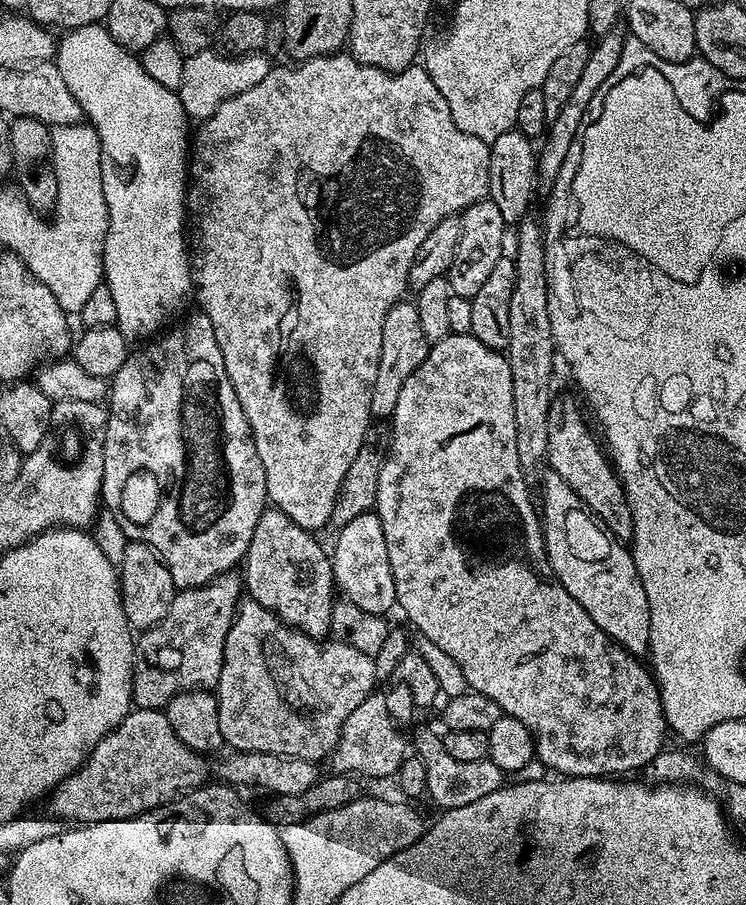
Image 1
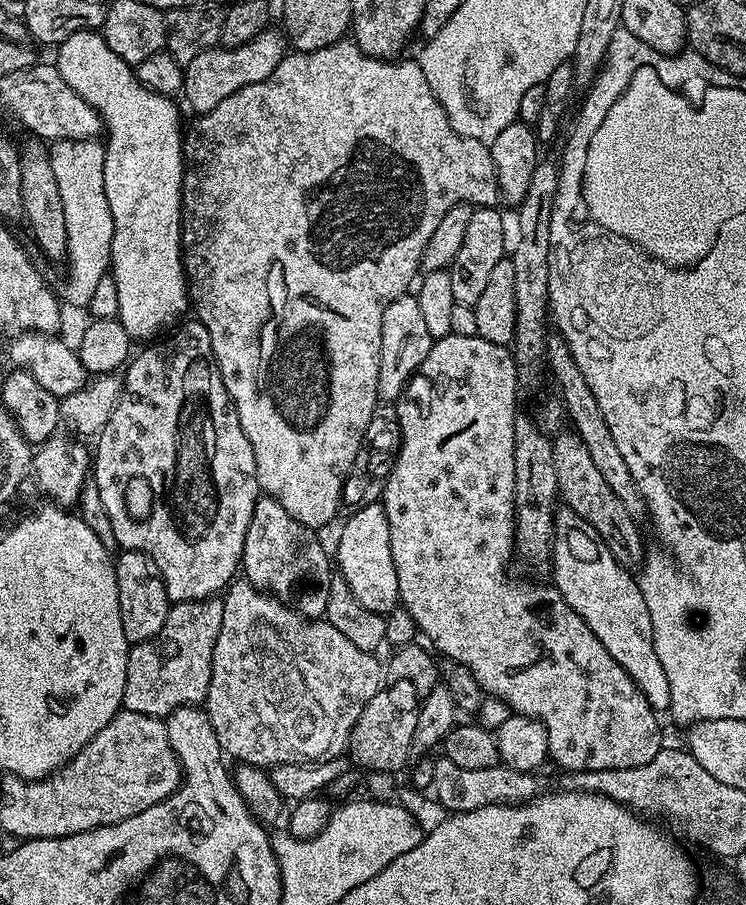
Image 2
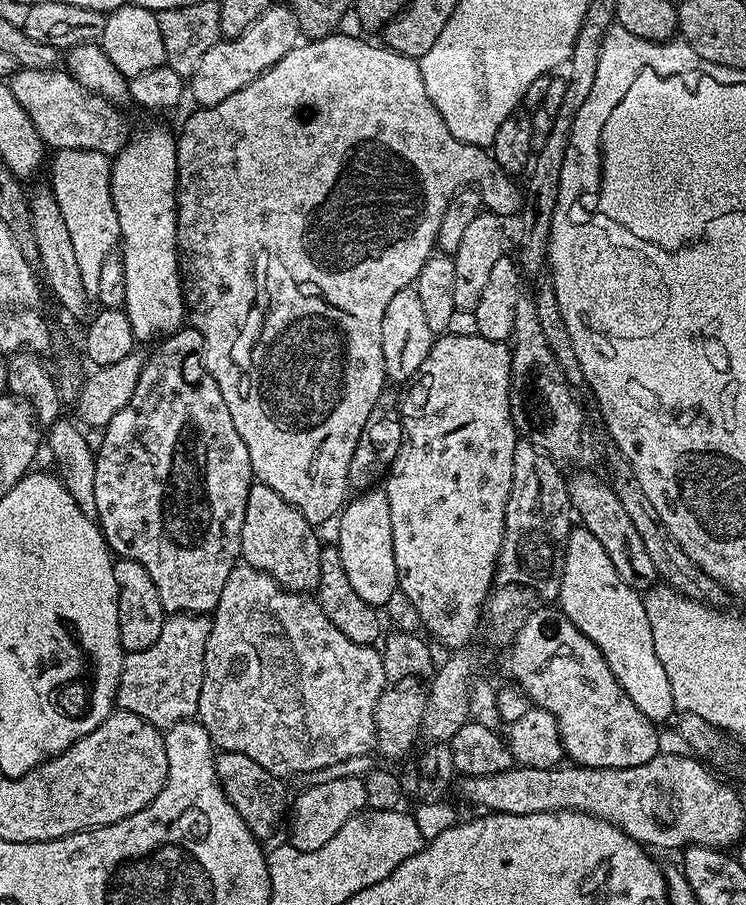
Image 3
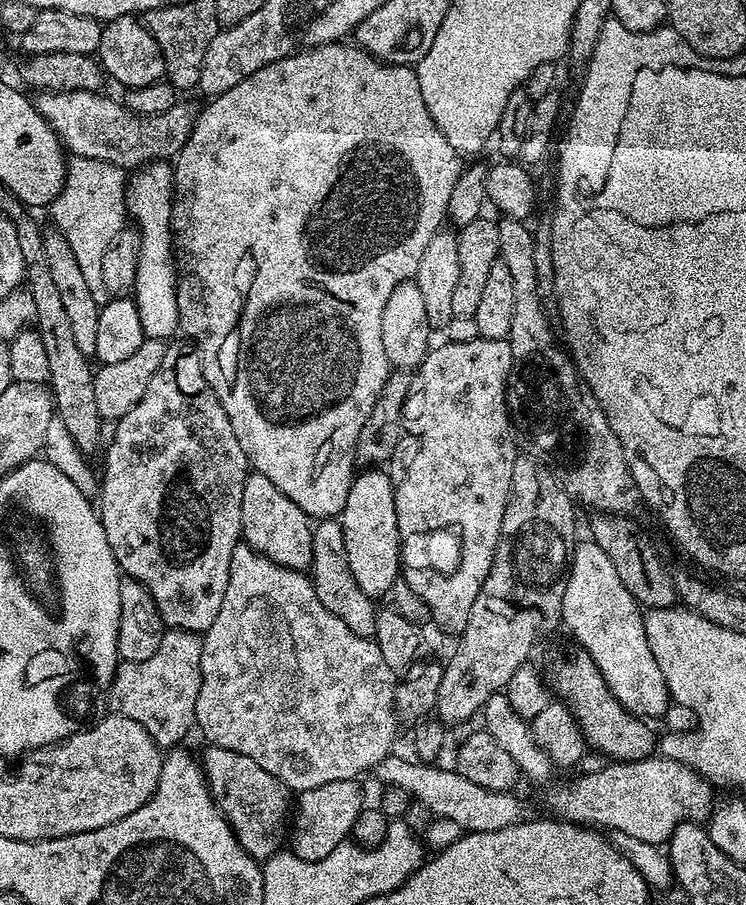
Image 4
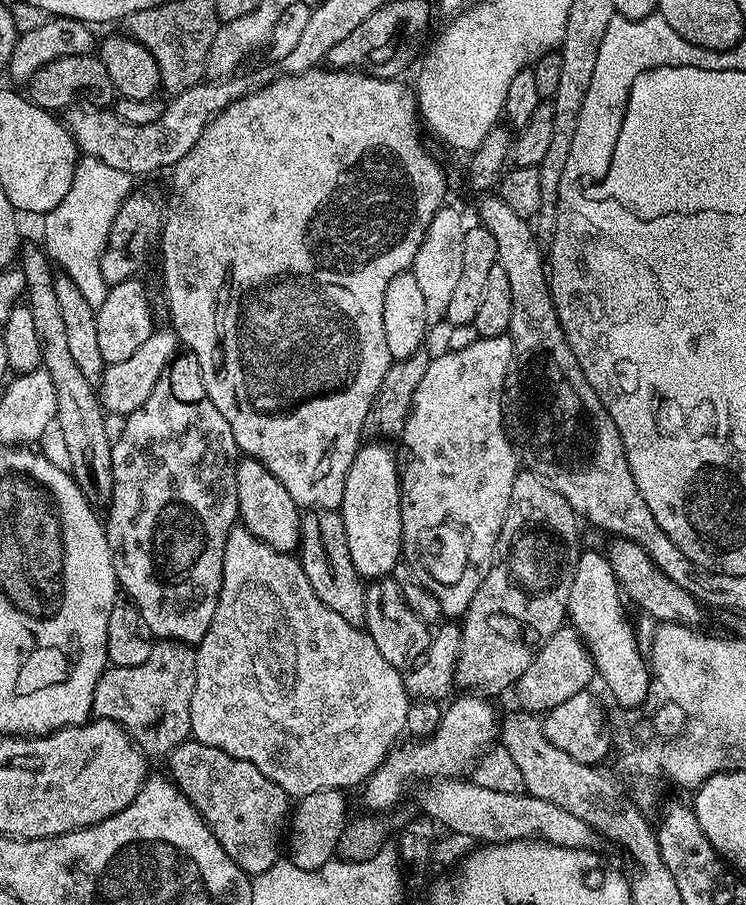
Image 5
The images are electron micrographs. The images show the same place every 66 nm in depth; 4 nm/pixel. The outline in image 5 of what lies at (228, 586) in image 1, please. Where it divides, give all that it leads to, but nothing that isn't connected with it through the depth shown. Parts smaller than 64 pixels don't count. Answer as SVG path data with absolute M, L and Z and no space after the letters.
M157 643L142 666L109 667L100 675L92 699L92 716L122 725L145 756L167 757L183 740L189 739L190 698L194 698L195 681L195 651L183 643Z

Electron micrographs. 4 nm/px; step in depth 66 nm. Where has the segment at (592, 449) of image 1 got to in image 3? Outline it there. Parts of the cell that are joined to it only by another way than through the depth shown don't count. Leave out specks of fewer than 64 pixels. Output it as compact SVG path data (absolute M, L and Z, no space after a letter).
M584 470L573 471L576 473L568 480L568 497L572 503L572 511L578 517L579 523L587 528L590 534L594 534L594 538L598 538L598 542L602 542L602 550L606 550L606 554L610 554L610 562L614 562L614 570L618 570L618 574L622 578L622 582L626 582L626 586L637 590L652 588L658 580L654 570L654 561L650 558L650 554L646 554L646 545L642 542L642 537L638 535L638 530L634 530L634 522L630 522L630 518L626 515L626 509L622 507L622 502L618 502L611 484L603 479L600 481L592 472L580 471Z

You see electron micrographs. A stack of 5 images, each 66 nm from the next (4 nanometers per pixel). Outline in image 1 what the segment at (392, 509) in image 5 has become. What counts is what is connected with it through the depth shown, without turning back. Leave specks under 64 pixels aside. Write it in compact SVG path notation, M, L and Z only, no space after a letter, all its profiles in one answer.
M375 511L358 514L336 535L336 549L331 549L332 579L339 595L354 602L361 610L384 616L397 607L394 574L390 574L390 557L386 555L386 534L382 534L382 522Z

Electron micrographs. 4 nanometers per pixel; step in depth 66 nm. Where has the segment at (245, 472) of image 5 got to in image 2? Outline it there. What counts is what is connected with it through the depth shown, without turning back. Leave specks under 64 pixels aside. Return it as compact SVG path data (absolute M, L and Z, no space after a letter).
M261 495L259 502L254 506L254 518L250 518L250 530L246 530L244 553L240 555L243 575L253 586L276 597L307 619L323 617L326 598L330 596L330 582L334 575L334 564L330 559L329 549L327 552L323 542L316 536L319 535L313 529L286 514L286 510L282 510L282 506L273 496Z

